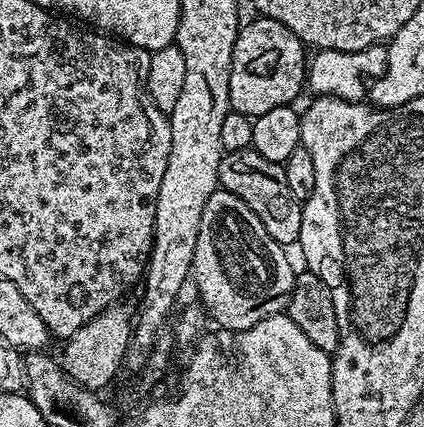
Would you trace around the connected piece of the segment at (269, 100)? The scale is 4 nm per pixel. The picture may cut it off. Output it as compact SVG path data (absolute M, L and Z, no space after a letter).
M255 17L255 20L253 20L252 23L244 22L242 26L240 26L239 28L239 32L237 33L237 41L233 45L233 61L231 62L231 68L229 69L229 101L231 102L231 110L236 111L237 113L241 113L242 115L250 115L254 117L260 115L261 113L269 113L269 109L277 109L278 107L285 107L294 104L296 102L294 99L297 98L298 95L302 93L303 87L305 91L305 80L308 78L309 59L307 55L306 57L303 56L303 51L305 52L305 44L302 41L300 41L300 39L298 39L298 37L294 33L292 33L288 27L286 27L285 25L281 25L281 21L273 21L272 19Z

